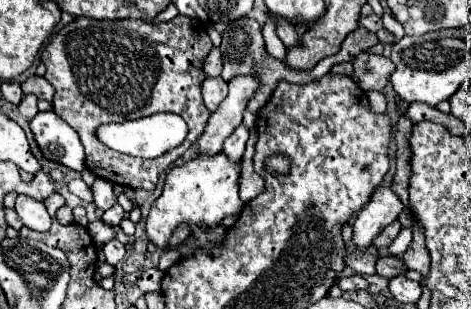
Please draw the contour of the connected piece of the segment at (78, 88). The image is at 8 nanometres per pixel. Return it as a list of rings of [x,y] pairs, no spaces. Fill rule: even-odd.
[[[176,16],[160,24],[144,24],[142,20],[94,20],[74,18],[44,48],[44,78],[54,86],[54,112],[68,122],[86,148],[86,166],[92,174],[134,190],[154,190],[160,172],[180,158],[202,134],[210,116],[202,102],[202,64],[212,50],[212,40],[204,22],[188,16]],[[156,112],[180,114],[190,132],[184,144],[164,156],[146,160],[132,158],[112,148],[104,148],[96,140],[96,128],[108,122],[126,122]]]

